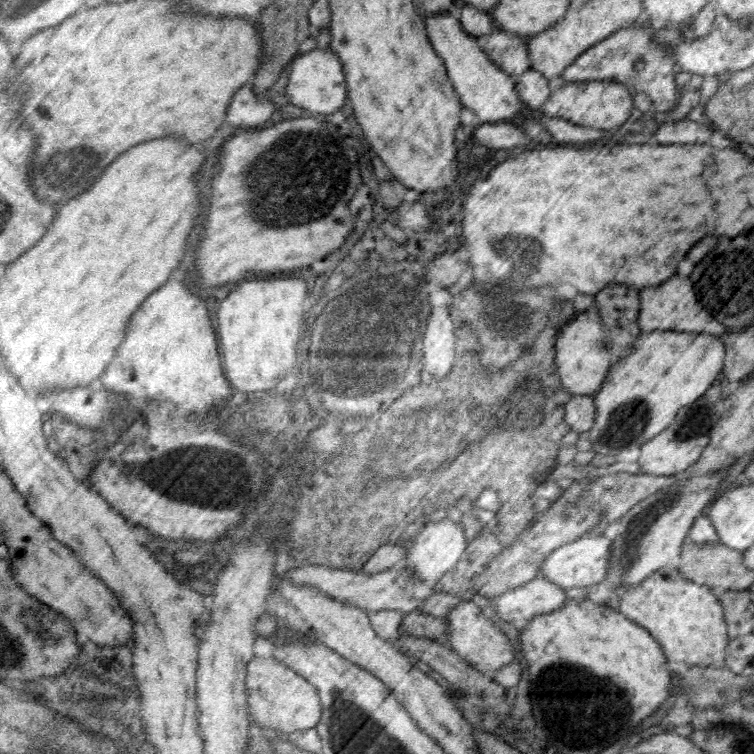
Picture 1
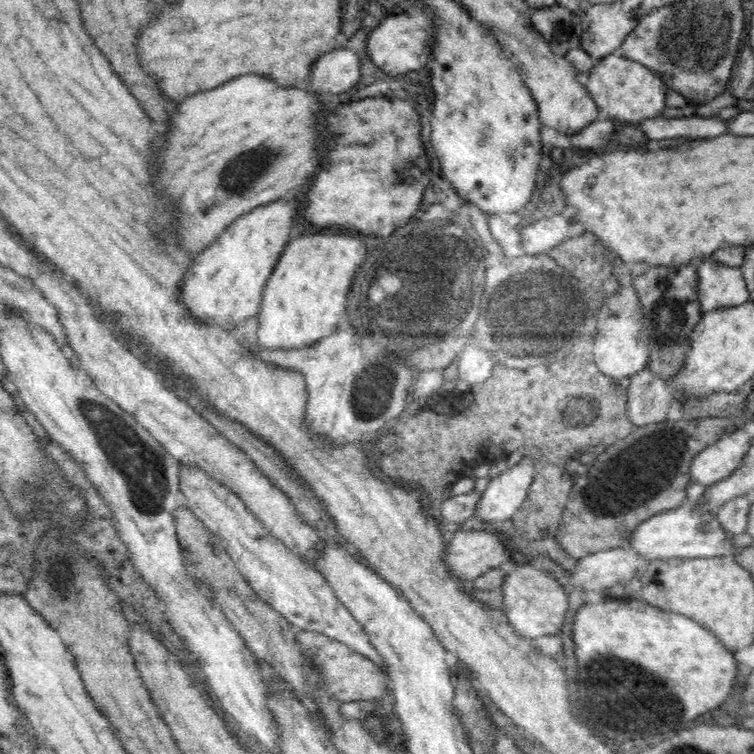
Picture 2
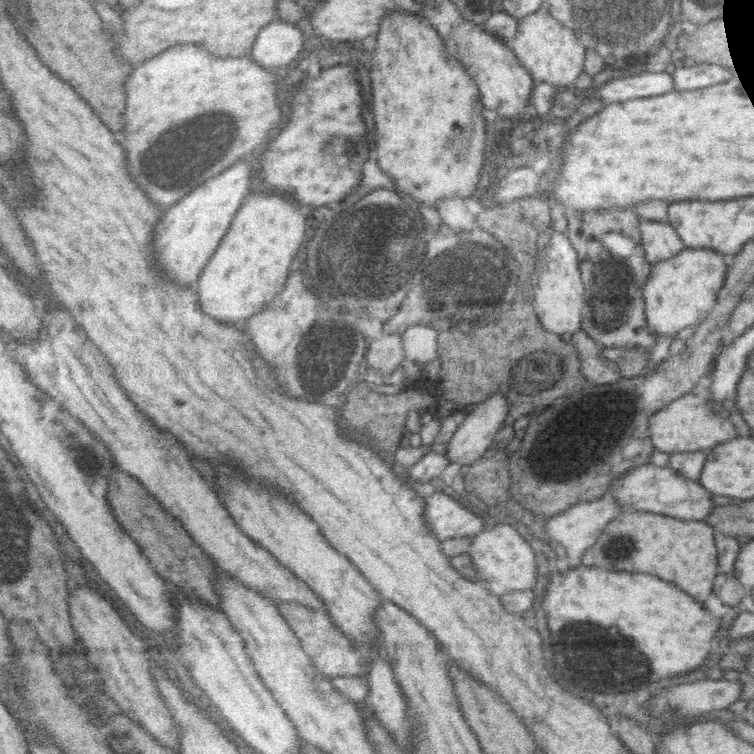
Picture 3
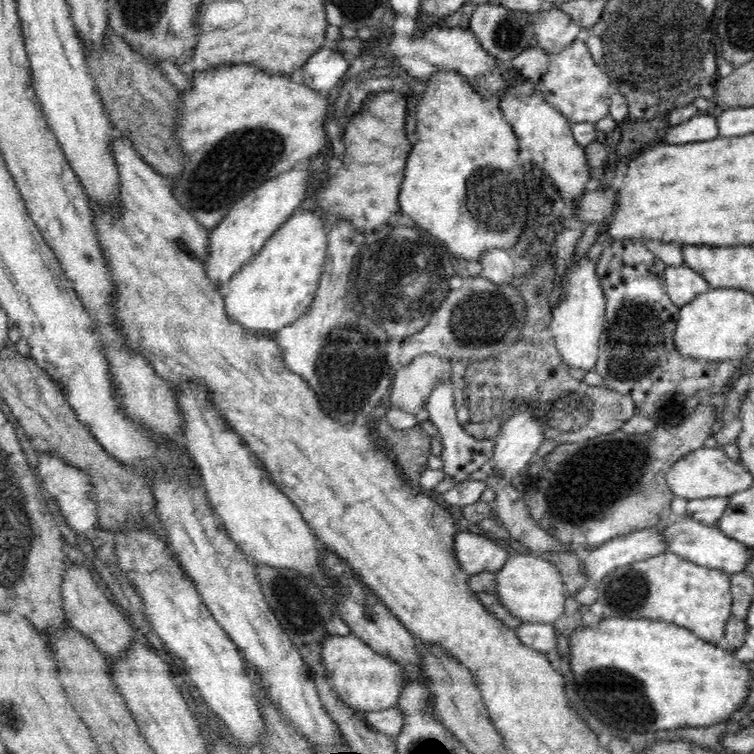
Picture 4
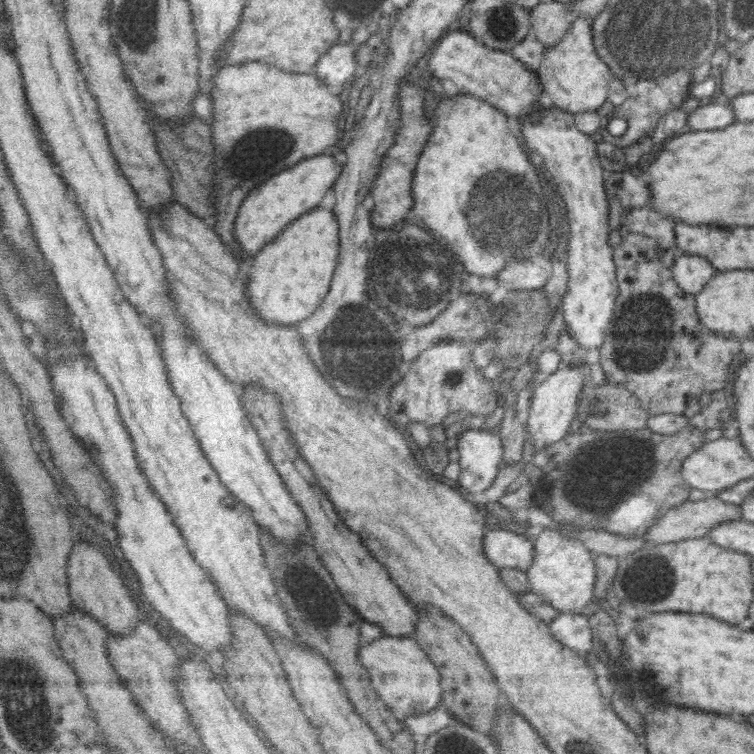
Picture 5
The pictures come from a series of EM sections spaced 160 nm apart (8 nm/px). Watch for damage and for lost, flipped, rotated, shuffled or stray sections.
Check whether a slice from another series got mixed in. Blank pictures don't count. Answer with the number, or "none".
none

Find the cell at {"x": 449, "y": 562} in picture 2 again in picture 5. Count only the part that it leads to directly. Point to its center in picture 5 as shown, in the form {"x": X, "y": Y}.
{"x": 506, "y": 549}

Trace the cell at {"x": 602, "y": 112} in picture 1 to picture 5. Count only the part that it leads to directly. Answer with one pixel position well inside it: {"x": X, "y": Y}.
{"x": 572, "y": 77}

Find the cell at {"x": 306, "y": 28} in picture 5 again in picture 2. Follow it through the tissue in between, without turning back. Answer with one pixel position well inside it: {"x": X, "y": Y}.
{"x": 220, "y": 29}

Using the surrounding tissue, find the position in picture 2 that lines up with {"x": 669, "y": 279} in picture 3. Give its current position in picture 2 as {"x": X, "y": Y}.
{"x": 732, "y": 319}

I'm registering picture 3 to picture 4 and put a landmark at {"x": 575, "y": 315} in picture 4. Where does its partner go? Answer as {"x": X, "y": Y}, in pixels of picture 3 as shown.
{"x": 554, "y": 271}

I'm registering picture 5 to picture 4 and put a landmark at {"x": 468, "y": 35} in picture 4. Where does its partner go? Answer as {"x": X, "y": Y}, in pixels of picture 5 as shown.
{"x": 465, "y": 35}

